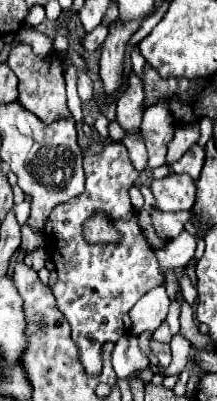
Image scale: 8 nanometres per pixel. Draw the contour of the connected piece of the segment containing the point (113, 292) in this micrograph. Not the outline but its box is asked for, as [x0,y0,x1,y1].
[43,142,163,376]

